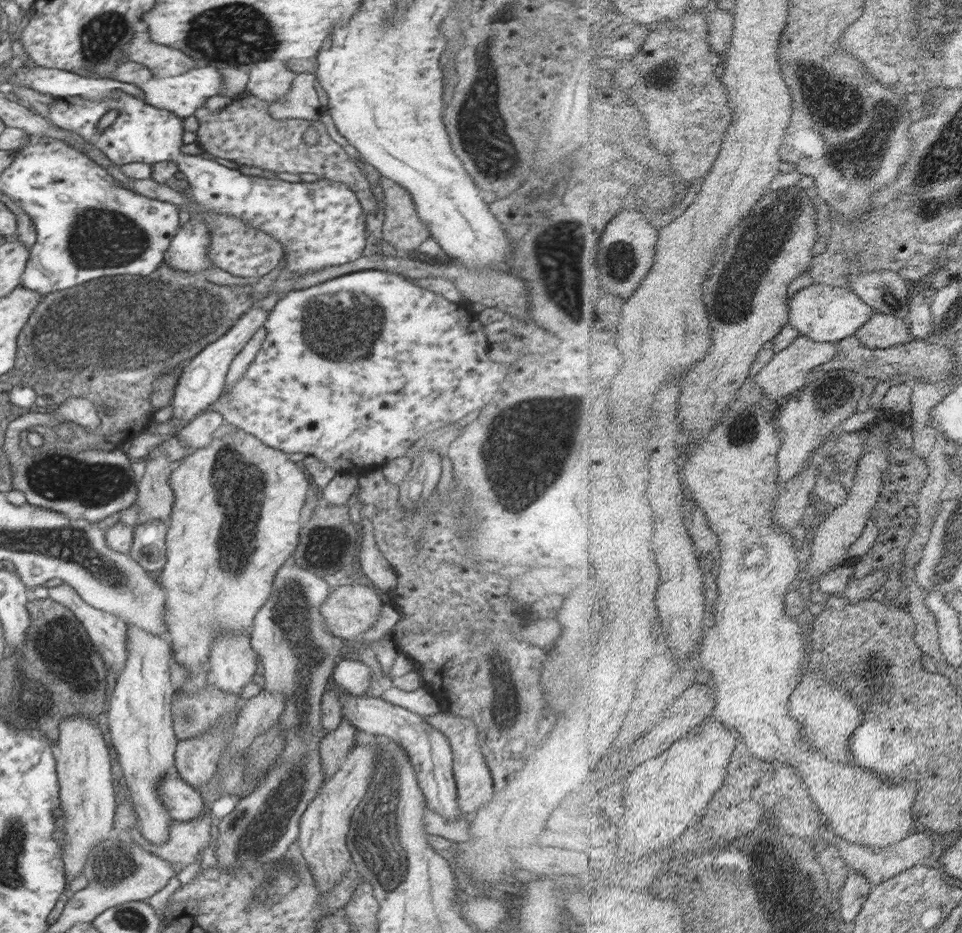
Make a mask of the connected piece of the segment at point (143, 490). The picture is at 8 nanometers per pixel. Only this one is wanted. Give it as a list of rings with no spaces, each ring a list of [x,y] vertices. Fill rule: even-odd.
[[[161,439],[147,455],[145,475],[138,483],[136,504],[139,506],[138,525],[148,520],[162,520],[168,523],[174,502],[173,490],[169,482],[174,463],[168,460],[162,450]]]

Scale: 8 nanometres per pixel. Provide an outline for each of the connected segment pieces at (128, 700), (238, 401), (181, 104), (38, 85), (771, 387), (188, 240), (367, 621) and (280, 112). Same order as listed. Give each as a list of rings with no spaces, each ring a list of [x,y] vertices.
[[[128,625],[127,638],[126,664],[110,697],[108,726],[126,787],[137,812],[139,839],[159,845],[167,839],[169,824],[174,821],[157,793],[159,780],[166,773],[174,771],[178,744],[171,711],[176,691],[170,675],[173,649],[169,636],[155,635],[136,625]]]
[[[392,268],[391,272],[377,269],[364,270],[364,272],[352,272],[352,274],[344,274],[344,276],[332,278],[309,288],[298,288],[288,291],[278,299],[278,302],[269,312],[268,318],[264,323],[264,328],[267,330],[267,335],[262,343],[262,346],[260,347],[259,353],[254,359],[254,362],[248,367],[248,370],[246,370],[246,373],[244,373],[244,377],[242,377],[242,379],[240,379],[240,381],[238,381],[238,383],[236,383],[236,385],[230,389],[230,393],[222,394],[220,399],[211,405],[212,411],[217,411],[224,418],[225,423],[232,424],[237,427],[238,430],[242,430],[246,433],[254,435],[255,438],[258,438],[258,440],[260,440],[265,446],[270,446],[271,448],[280,450],[290,456],[296,453],[304,453],[307,456],[310,455],[317,458],[320,462],[326,463],[338,473],[354,472],[362,474],[369,469],[382,467],[388,461],[405,455],[413,444],[420,440],[420,438],[423,436],[426,436],[429,433],[432,435],[441,435],[448,432],[452,425],[457,424],[458,422],[461,423],[462,417],[466,416],[466,414],[470,414],[470,412],[480,410],[482,406],[486,406],[486,404],[492,400],[492,396],[496,394],[496,390],[500,388],[500,384],[502,384],[502,380],[504,380],[504,376],[506,376],[508,368],[504,366],[504,362],[499,363],[490,359],[488,354],[491,343],[488,341],[488,337],[484,333],[484,326],[478,319],[472,320],[472,318],[468,318],[466,316],[466,310],[467,307],[465,305],[450,302],[447,298],[442,297],[442,295],[435,294],[432,291],[428,291],[427,289],[414,285],[412,280],[405,278],[404,276],[400,276],[400,274],[392,270]]]
[[[199,65],[174,77],[158,78],[152,77],[150,80],[137,83],[141,90],[145,92],[146,103],[163,108],[168,112],[173,112],[182,119],[192,116],[199,108],[206,105],[206,100],[210,96],[218,96],[223,90],[223,74],[213,66]]]
[[[22,66],[16,69],[9,80],[12,80],[15,86],[26,86],[53,98],[83,96],[89,100],[103,100],[119,90],[118,82],[112,78],[80,76],[55,68],[28,69]]]
[[[801,334],[789,347],[777,353],[770,364],[758,374],[755,381],[761,387],[765,400],[773,406],[780,398],[786,398],[788,394],[794,395],[794,392],[806,388],[810,384],[809,372],[820,364],[830,362],[839,350],[839,341],[820,342]]]
[[[192,217],[172,237],[164,253],[163,262],[192,275],[199,274],[207,268],[216,269],[207,255],[210,241],[211,232],[207,224],[198,217]]]
[[[357,581],[354,584],[340,585],[330,593],[321,606],[321,613],[331,635],[341,639],[357,638],[370,630],[379,619],[380,608],[387,600],[379,597],[378,589],[368,583]]]
[[[306,72],[295,76],[292,86],[281,102],[272,102],[268,114],[275,119],[318,120],[321,117],[320,101],[316,93],[316,73]]]

